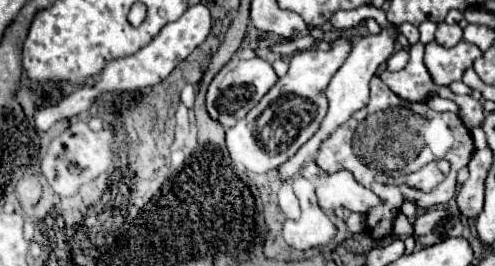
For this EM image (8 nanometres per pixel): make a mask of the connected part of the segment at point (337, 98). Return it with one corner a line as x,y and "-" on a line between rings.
391,25
389,29
383,29
379,35
363,37
363,39
359,39
359,41
353,45
353,49
351,49
349,57
345,59
343,67
335,73
335,77
333,77
331,83
327,85
325,95
327,95
327,101
329,101
329,109
327,109
325,119
321,121
319,131
317,131
291,159
287,159
287,161
277,169
277,177
279,177
279,179
291,179
291,177
299,175
301,169
303,169
303,165
305,165
305,161
307,161
309,157
313,157
313,155
319,151
319,145
321,145
339,125
343,125
355,111
363,109
363,107
369,103
369,81
371,81
371,77
377,73
379,65
385,63
385,61
393,55
393,51
395,51
395,33
397,33
397,27

